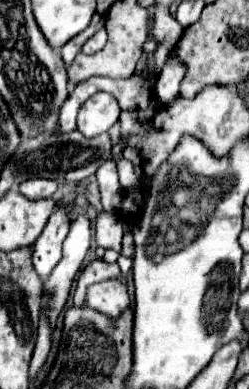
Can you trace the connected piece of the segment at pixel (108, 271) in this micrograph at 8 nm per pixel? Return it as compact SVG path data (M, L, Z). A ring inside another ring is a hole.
M93 260L77 278L76 290L73 297L74 305L82 308L85 306L85 288L89 284L99 282L101 278L119 278L121 270L117 264L107 264L103 260Z

